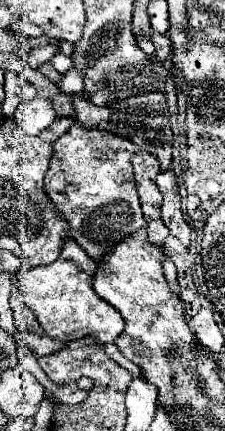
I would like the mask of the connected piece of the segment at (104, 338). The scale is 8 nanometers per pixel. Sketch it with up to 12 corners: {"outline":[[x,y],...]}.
{"outline":[[66,239],[18,289],[58,341],[112,343],[122,315],[92,289],[96,261]]}

